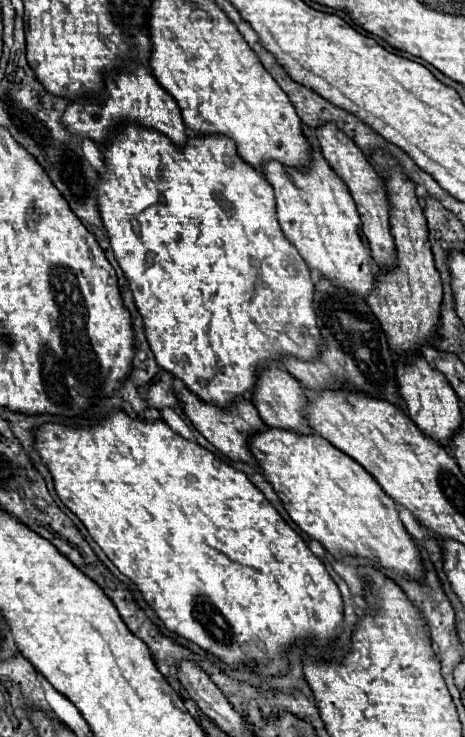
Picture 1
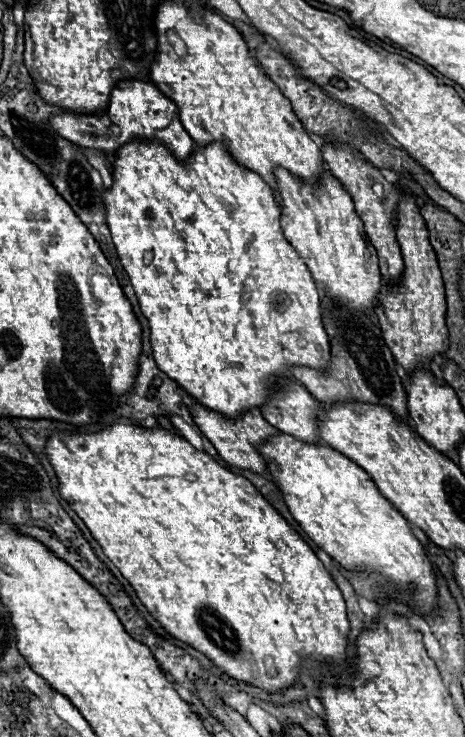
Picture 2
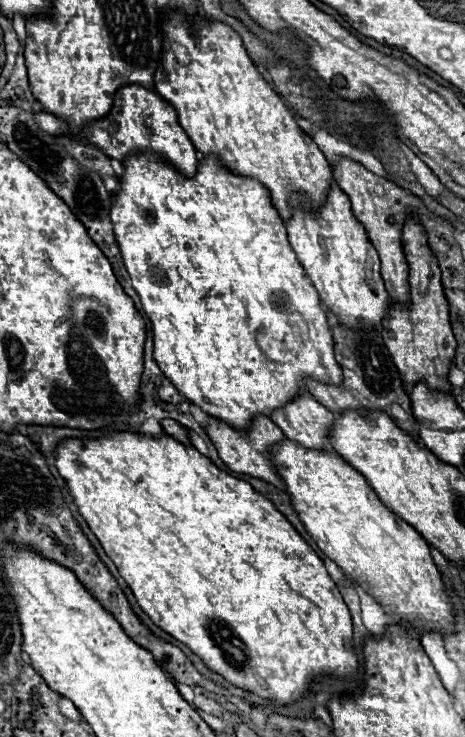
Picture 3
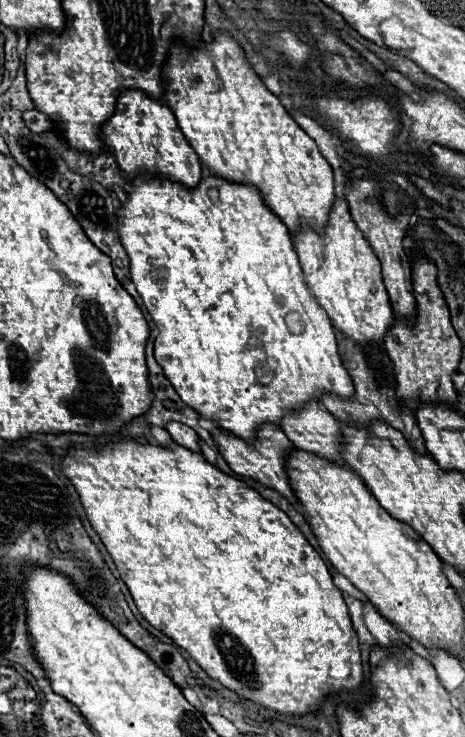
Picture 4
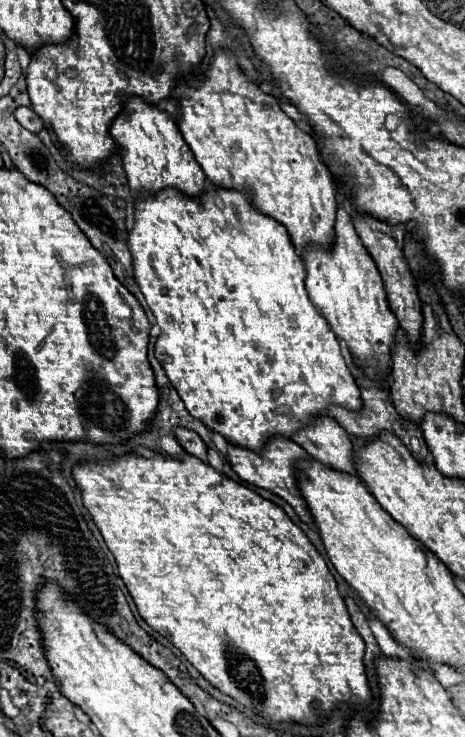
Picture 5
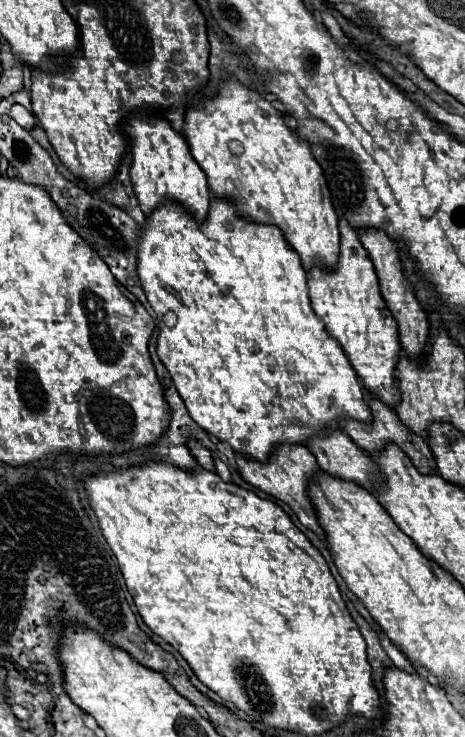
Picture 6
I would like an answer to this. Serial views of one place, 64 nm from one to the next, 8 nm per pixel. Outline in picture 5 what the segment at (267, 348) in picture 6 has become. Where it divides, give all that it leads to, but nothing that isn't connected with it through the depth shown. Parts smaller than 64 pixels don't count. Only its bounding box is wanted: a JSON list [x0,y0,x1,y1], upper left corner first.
[126,182,362,452]

